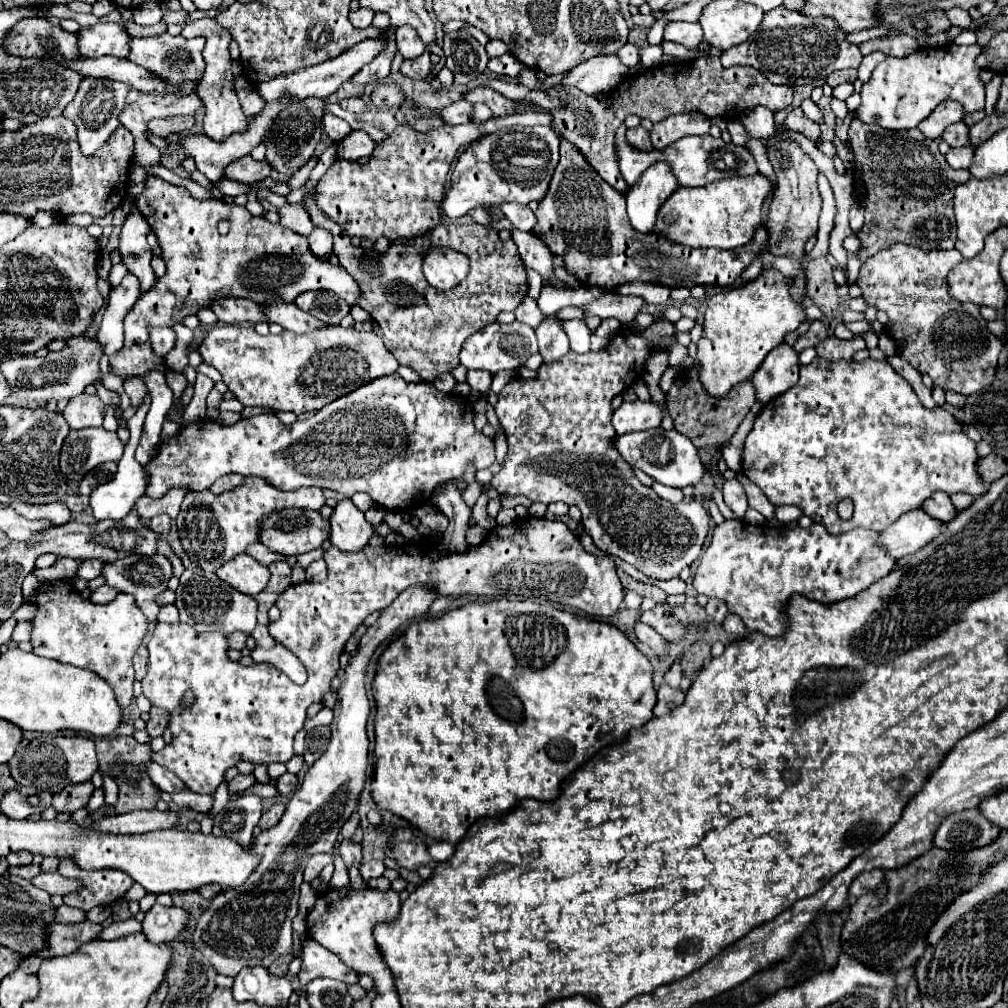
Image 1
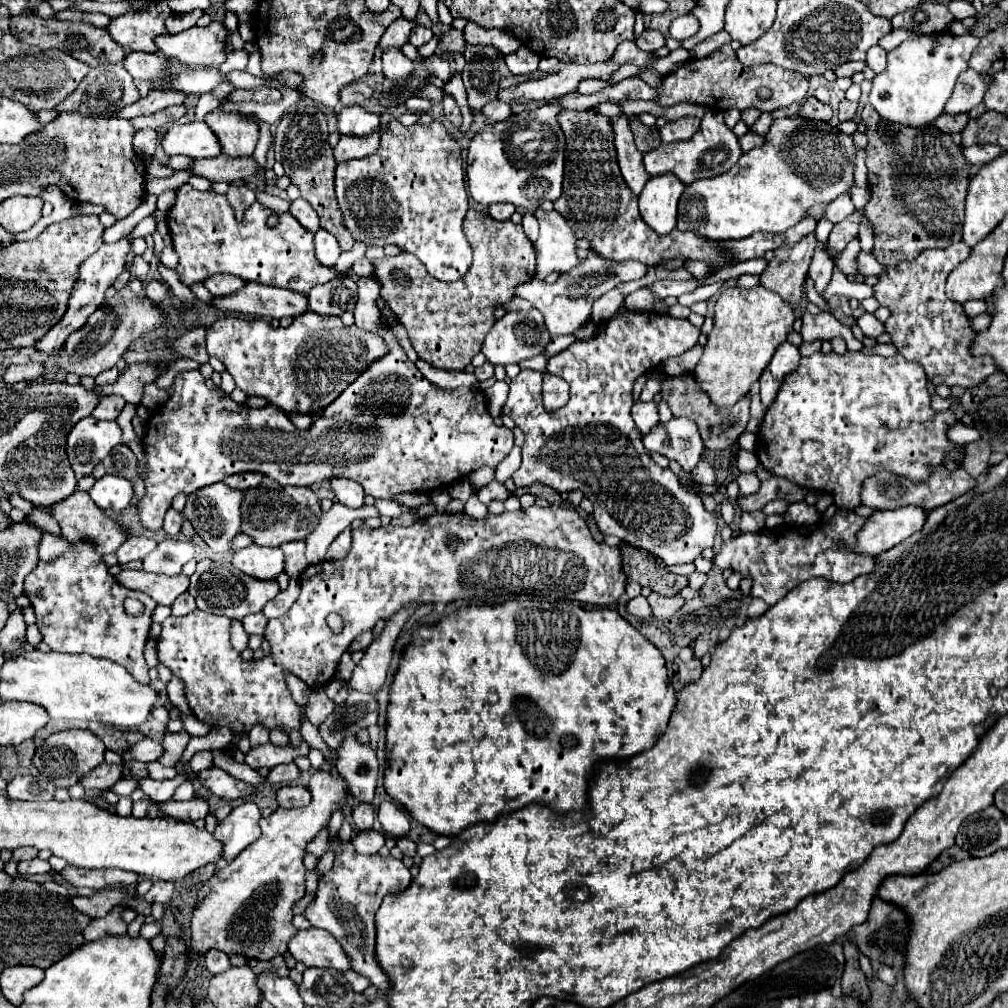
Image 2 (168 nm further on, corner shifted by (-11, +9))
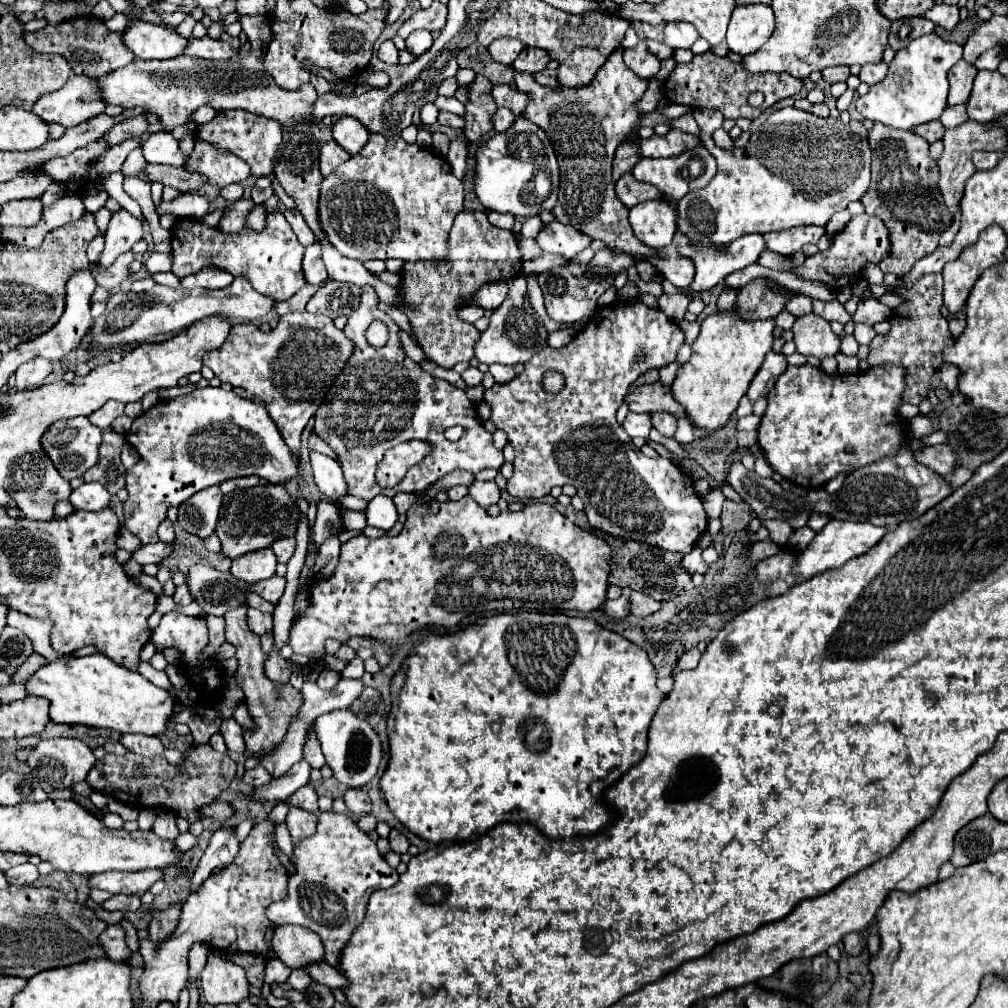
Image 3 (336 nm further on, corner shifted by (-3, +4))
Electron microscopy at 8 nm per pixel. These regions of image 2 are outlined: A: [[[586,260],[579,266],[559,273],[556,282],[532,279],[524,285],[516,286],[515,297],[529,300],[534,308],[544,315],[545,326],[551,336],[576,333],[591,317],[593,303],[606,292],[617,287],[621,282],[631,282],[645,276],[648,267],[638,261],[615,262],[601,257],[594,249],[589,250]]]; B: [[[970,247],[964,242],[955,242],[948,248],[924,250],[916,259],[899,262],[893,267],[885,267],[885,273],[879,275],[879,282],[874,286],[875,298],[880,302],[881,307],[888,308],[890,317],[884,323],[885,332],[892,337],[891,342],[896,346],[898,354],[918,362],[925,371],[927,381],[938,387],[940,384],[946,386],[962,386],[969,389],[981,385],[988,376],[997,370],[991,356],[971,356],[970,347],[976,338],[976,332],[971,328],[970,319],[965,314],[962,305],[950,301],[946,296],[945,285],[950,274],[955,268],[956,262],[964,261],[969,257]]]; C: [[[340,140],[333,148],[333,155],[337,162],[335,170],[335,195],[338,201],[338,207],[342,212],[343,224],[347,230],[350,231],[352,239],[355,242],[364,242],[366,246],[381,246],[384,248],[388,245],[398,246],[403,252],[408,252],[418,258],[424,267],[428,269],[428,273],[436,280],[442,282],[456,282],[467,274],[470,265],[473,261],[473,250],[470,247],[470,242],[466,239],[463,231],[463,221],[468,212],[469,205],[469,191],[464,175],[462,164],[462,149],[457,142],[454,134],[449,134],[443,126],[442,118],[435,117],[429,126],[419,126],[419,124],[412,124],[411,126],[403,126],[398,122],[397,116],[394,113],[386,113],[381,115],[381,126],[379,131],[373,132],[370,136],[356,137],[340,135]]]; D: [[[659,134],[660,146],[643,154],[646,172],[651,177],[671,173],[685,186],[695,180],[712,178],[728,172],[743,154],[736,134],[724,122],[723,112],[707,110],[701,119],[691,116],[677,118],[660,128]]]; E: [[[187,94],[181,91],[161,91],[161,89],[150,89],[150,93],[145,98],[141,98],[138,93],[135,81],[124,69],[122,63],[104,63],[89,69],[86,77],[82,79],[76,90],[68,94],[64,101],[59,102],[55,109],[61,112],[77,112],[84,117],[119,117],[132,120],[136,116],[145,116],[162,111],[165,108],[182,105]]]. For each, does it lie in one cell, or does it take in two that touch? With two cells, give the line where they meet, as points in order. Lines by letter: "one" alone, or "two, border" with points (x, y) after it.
A: one
B: one
C: two, border (379, 131), (380, 136), (377, 148), (370, 155), (337, 163)
D: two, border (701, 119), (691, 138), (661, 143)
E: two, border (140, 98), (126, 105), (113, 115)

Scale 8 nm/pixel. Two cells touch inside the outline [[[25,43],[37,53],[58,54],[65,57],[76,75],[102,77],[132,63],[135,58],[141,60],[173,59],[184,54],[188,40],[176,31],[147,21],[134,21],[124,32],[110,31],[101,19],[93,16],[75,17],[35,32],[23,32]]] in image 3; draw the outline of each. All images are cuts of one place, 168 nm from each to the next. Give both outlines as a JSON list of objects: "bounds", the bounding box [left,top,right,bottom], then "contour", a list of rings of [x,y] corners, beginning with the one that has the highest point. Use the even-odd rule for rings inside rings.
[{"bounds":[23,16,135,77],"contour":[[[93,16],[75,17],[35,32],[23,32],[25,43],[37,53],[58,54],[65,57],[76,75],[102,77],[132,63],[135,55],[124,45],[121,32],[110,31],[101,19]]]},{"bounds":[121,21,188,60],"contour":[[[134,21],[121,32],[122,42],[141,60],[173,59],[184,54],[188,40],[176,31],[147,21]]]}]

